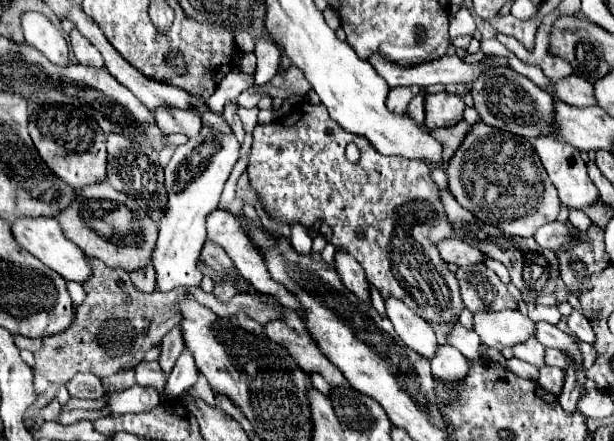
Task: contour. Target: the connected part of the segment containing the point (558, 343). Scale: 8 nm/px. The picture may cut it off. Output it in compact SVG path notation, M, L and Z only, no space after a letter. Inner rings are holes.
M539 323L537 325L537 339L545 345L545 347L553 347L553 349L561 349L563 353L571 353L573 355L573 361L575 361L575 367L577 367L577 383L579 383L579 389L581 389L581 397L583 393L587 393L585 389L585 371L583 371L583 365L581 365L581 351L577 349L575 345L575 339L573 335L561 331L559 327L555 325L549 325L549 323Z

